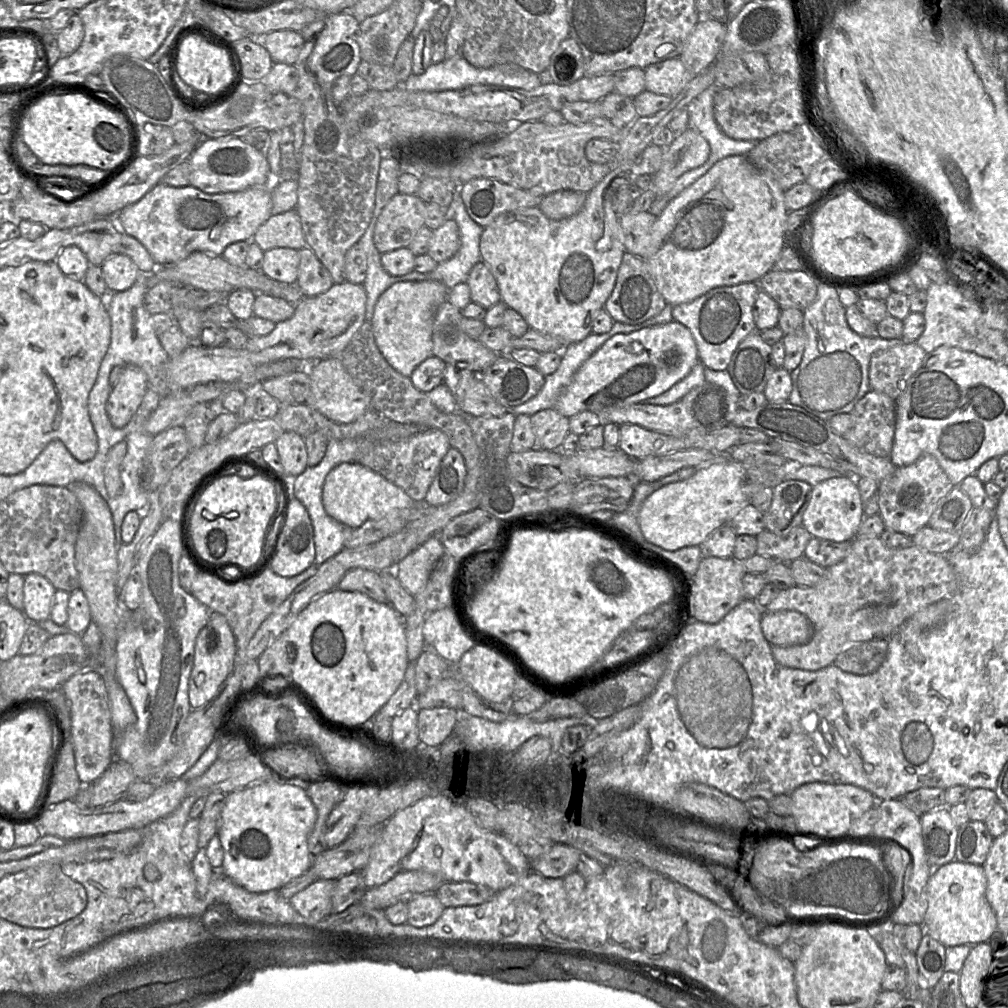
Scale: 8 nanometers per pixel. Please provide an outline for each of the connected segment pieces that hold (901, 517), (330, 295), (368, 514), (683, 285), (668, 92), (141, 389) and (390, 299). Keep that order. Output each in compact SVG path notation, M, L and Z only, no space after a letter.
M923 454L913 464L897 468L891 476L879 483L877 491L879 515L885 529L913 537L928 525L939 501L953 488L947 474L931 454Z
M344 281L333 284L325 293L303 297L295 304L290 319L277 323L267 336L249 338L246 349L254 363L270 363L295 359L304 366L330 357L337 357L350 343L365 321L366 292L363 285Z
M356 462L341 463L328 473L323 485L322 501L332 518L353 529L367 521L380 520L392 511L409 507L415 502L403 489Z
M747 155L727 156L669 202L652 226L647 259L650 275L666 301L676 306L691 302L713 288L758 282L771 271L786 246L788 210L785 191L758 169Z
M672 58L644 69L645 89L659 95L675 97L689 83L692 76L679 58Z
M133 365L124 367L106 403L106 413L113 427L123 428L132 420L148 388L147 376L141 369Z
M436 280L404 281L393 284L381 294L370 321L375 343L385 360L400 374L410 377L416 367L432 354L433 322L438 307L448 299L448 288Z

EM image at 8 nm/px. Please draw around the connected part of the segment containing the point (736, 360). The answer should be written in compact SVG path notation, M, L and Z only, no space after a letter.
M756 330L740 342L727 367L741 396L762 393L777 369L772 356L772 346L761 338L760 332Z

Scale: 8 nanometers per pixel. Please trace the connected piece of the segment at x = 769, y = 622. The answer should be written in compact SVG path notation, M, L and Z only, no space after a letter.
M797 611L765 612L761 630L772 646L797 646L808 643L814 634L811 621Z

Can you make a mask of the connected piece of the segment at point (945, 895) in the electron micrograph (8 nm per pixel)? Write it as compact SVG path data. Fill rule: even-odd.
M956 859L933 868L925 888L926 912L923 928L944 946L976 943L991 938L999 928L999 912L986 897L987 877L982 865Z

